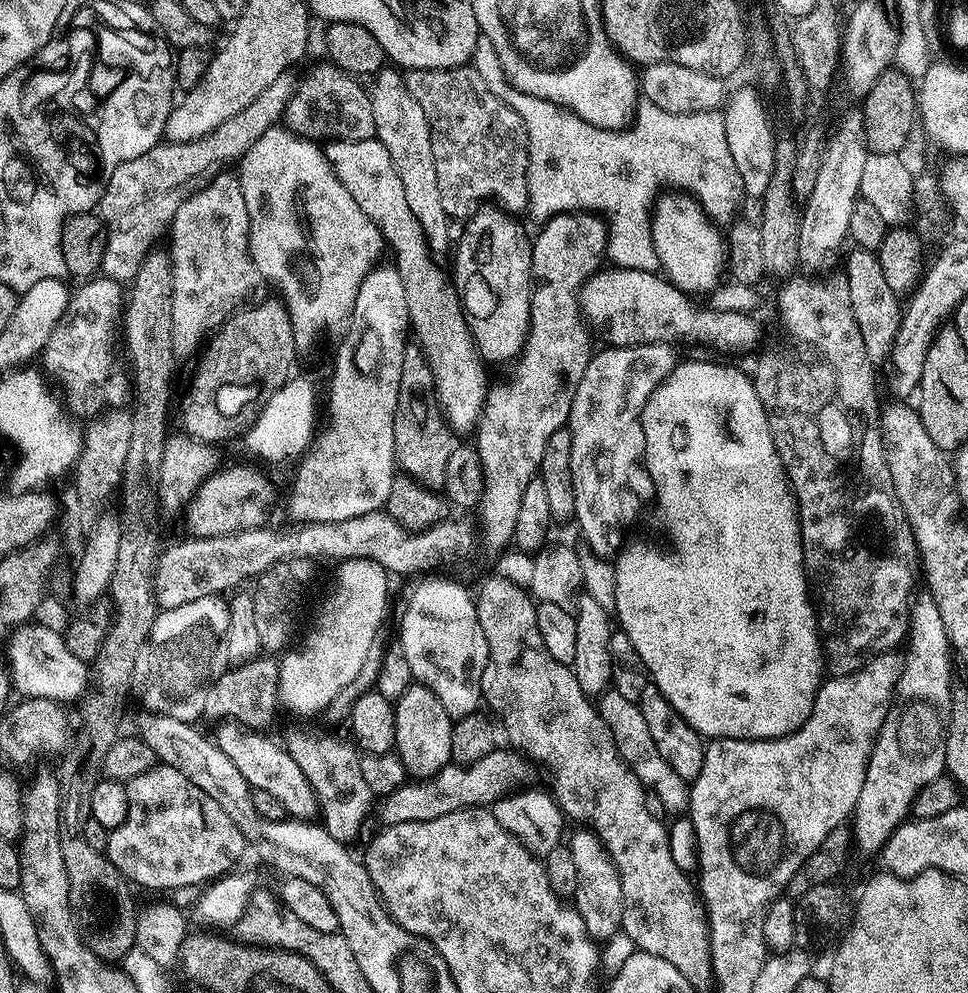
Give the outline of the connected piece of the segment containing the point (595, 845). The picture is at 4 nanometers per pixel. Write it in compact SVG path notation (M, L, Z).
M592 829L572 833L568 838L568 845L573 855L574 867L577 869L577 885L572 902L579 912L579 916L586 923L586 930L598 942L608 940L620 931L622 918L622 884L618 878L617 868L610 858L605 844Z

